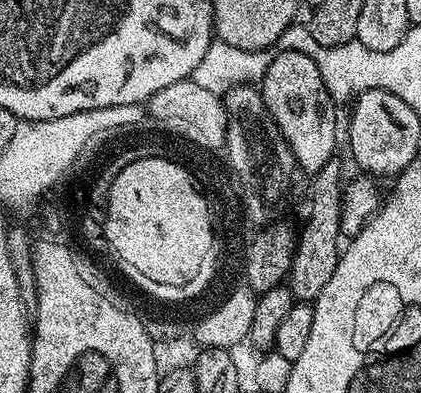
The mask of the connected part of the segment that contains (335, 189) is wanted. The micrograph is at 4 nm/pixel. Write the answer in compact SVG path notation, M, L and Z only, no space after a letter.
M332 158L312 177L313 201L309 204L309 217L305 220L305 226L299 230L296 252L293 253L293 260L290 261L290 272L287 277L287 287L293 291L294 301L297 302L316 301L323 286L327 286L327 278L335 274L339 255L337 240L342 239L341 197L343 195L342 185L340 183L337 185L337 179L341 176L337 162Z

